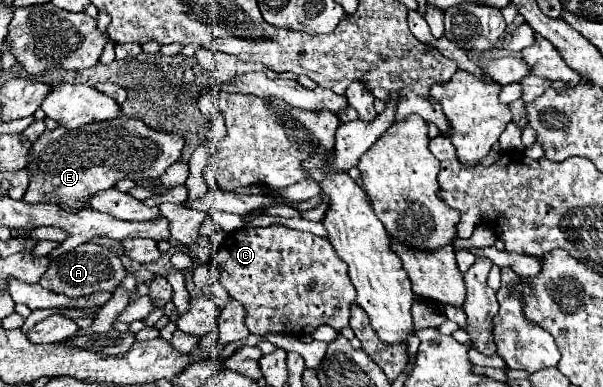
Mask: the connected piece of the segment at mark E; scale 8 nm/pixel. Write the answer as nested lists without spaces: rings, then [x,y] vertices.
[[[114,118],[110,122],[94,122],[84,128],[46,130],[30,150],[28,174],[30,186],[24,196],[28,204],[60,204],[66,202],[80,210],[84,202],[100,190],[114,188],[118,180],[158,178],[164,170],[180,162],[184,138],[180,134],[164,134],[140,122],[138,118]]]

